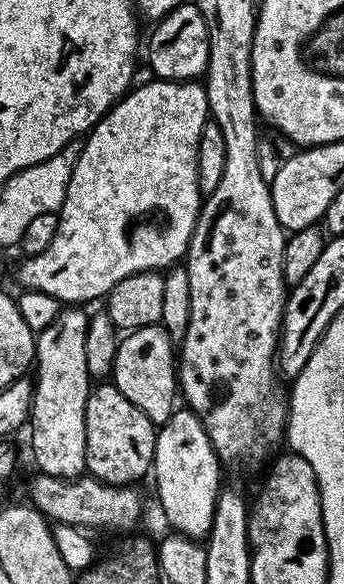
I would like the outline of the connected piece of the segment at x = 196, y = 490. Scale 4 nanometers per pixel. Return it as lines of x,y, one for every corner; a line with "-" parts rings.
177,410
166,423
159,425
156,433
156,458
154,461
154,476
156,472
156,496
160,499
160,508
168,519
173,533
188,536
192,540
203,541
207,537
210,526
214,522
216,499
220,497
222,481
220,481
222,465
217,456
202,422
190,410

